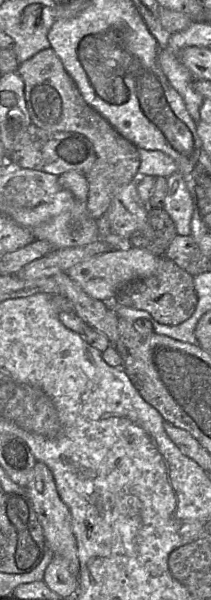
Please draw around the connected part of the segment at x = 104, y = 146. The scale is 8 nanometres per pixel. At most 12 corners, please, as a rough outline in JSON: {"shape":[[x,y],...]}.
{"shape":[[51,48],[18,65],[31,124],[87,137],[87,210],[138,177],[138,148],[83,99]]}

